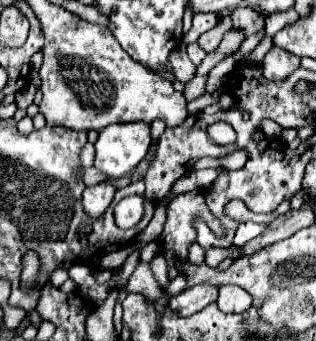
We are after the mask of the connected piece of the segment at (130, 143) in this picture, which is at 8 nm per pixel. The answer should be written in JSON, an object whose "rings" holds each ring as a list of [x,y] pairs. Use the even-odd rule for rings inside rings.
{"rings":[[[111,124],[99,132],[93,166],[117,180],[129,174],[149,152],[151,136],[147,124]]]}

